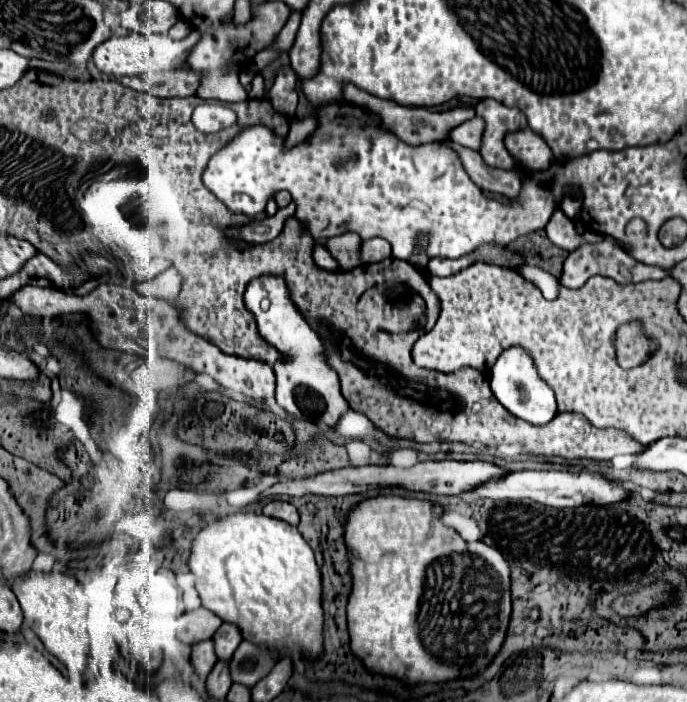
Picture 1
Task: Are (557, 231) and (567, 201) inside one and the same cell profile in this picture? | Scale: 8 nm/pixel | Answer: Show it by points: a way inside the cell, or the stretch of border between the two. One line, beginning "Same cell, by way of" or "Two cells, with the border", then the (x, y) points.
Two cells, with the border (559, 207), (563, 210), (563, 213), (566, 216), (568, 216), (568, 218), (571, 218), (573, 221), (576, 222)

